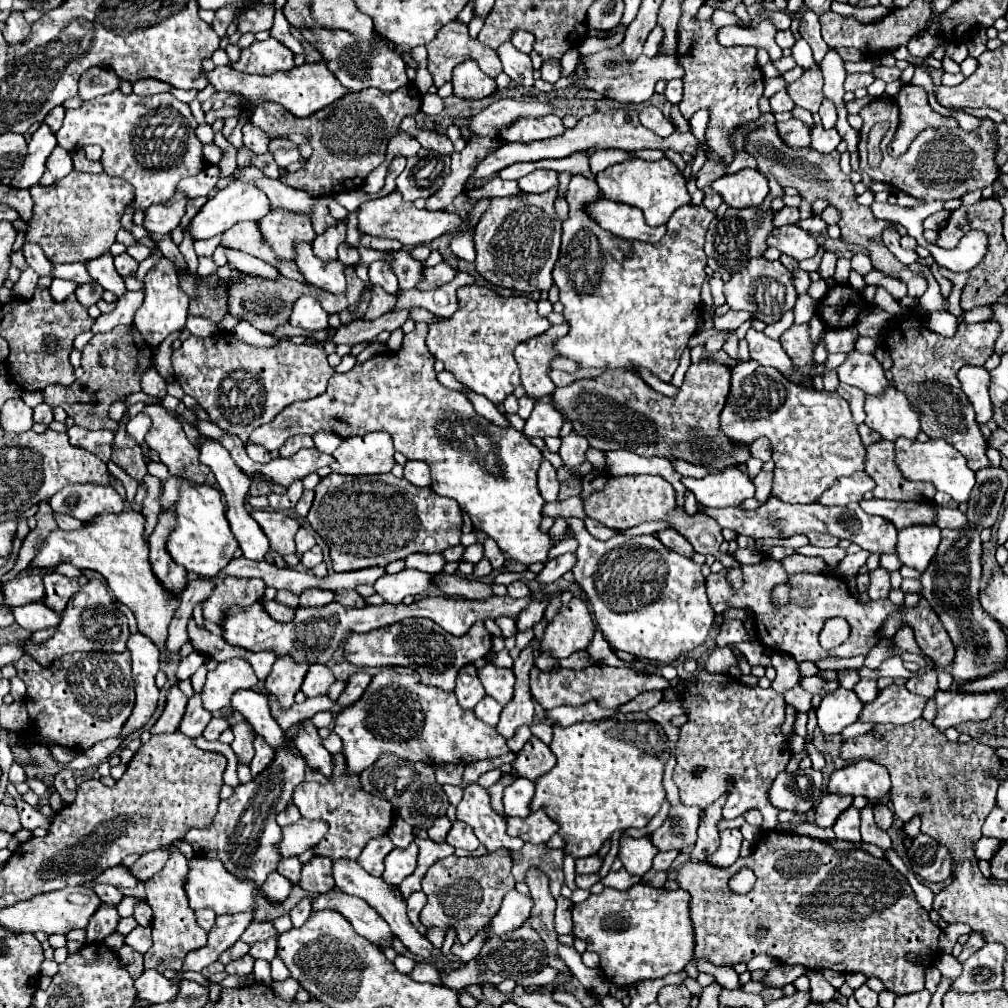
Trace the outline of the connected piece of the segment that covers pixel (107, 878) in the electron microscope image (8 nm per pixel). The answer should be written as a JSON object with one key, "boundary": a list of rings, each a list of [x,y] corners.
{"boundary":[[[114,866],[110,870],[104,870],[96,880],[88,882],[88,888],[94,888],[96,884],[112,884],[116,888],[134,888],[138,884],[142,884],[142,880],[138,876],[134,876],[126,866]]]}

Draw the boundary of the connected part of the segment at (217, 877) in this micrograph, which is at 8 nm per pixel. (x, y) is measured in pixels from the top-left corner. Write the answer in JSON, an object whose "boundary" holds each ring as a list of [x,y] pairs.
{"boundary":[[[194,858],[190,860],[190,878],[186,882],[186,894],[190,898],[190,908],[200,910],[200,908],[210,908],[216,914],[236,914],[236,912],[254,912],[254,922],[272,922],[280,916],[290,914],[290,910],[302,900],[310,898],[314,900],[316,894],[304,890],[302,886],[292,886],[290,896],[282,902],[272,902],[268,900],[262,890],[256,888],[252,880],[236,878],[232,872],[226,870],[226,866],[218,860],[208,860],[208,858]]]}

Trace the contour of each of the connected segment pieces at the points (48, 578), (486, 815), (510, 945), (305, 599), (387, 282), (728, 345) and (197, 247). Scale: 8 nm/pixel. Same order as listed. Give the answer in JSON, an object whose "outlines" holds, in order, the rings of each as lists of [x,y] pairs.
{"outlines":[[[[44,574],[44,588],[46,588],[46,606],[50,606],[54,612],[62,614],[68,600],[84,586],[88,584],[86,576],[78,576],[78,578],[68,578],[64,574]]],[[[476,782],[466,784],[464,798],[456,808],[456,818],[474,828],[478,840],[488,848],[488,852],[496,852],[500,848],[520,850],[524,846],[524,840],[506,834],[506,822],[492,808],[488,790]]],[[[524,922],[524,926],[514,930],[514,934],[506,934],[502,938],[492,938],[490,942],[486,942],[480,950],[480,956],[474,962],[468,962],[466,968],[442,974],[442,982],[452,990],[460,990],[468,984],[480,984],[480,982],[500,984],[506,978],[518,982],[526,976],[536,976],[542,968],[546,968],[546,946],[542,946],[542,938],[538,938],[538,934],[530,928],[530,924]]],[[[310,588],[310,590],[304,590],[300,594],[300,606],[302,608],[320,608],[320,606],[326,606],[334,600],[334,592],[330,590],[318,590],[318,588]]],[[[372,262],[368,266],[368,274],[370,274],[370,284],[382,286],[390,294],[400,292],[398,290],[398,280],[394,278],[394,274],[390,274],[390,270],[386,270],[386,266],[382,266],[382,262]]],[[[734,333],[730,337],[730,340],[727,340],[727,342],[725,342],[723,349],[728,354],[729,357],[734,359],[737,363],[740,363],[742,361],[738,355],[738,345],[739,345],[739,339],[736,333]]],[[[222,234],[216,235],[210,239],[194,241],[194,250],[198,257],[212,257],[216,247],[221,243]]]]}

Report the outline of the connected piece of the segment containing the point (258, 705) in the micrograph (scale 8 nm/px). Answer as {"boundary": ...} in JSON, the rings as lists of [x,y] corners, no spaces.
{"boundary":[[[236,690],[230,698],[230,706],[240,712],[252,724],[254,732],[260,734],[272,748],[282,742],[282,728],[270,712],[266,694],[256,690]]]}

